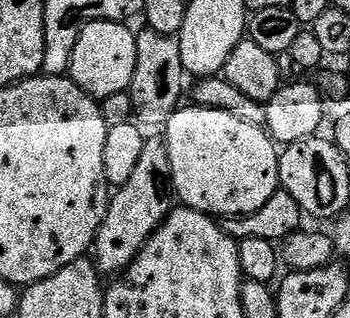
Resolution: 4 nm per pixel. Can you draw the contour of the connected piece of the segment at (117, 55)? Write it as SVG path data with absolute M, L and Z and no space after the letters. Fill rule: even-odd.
M91 20L77 35L67 75L98 102L111 98L111 94L128 92L135 78L137 37L134 29L129 29L127 25L116 20Z

